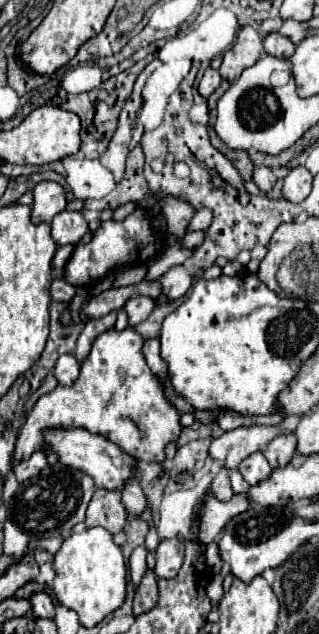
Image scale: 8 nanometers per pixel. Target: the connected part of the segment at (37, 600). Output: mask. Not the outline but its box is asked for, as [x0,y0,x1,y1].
[31,592,55,618]

